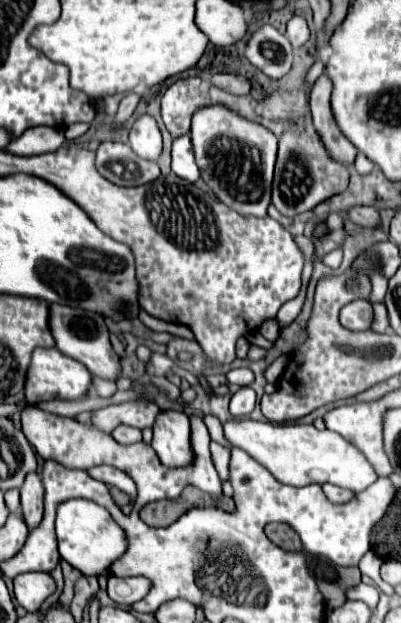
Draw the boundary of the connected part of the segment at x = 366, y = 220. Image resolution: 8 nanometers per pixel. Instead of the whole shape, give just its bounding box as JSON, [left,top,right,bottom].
[347,205,379,229]

